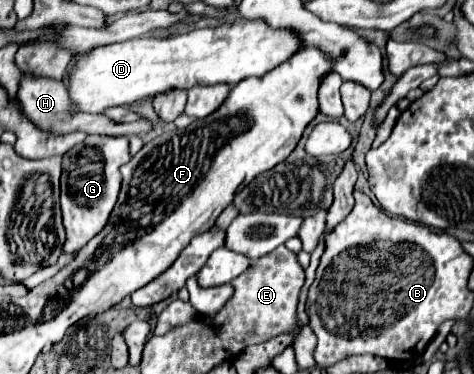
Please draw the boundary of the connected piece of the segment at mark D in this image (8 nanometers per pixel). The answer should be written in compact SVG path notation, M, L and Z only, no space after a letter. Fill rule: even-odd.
M239 19L235 23L223 23L215 29L195 29L185 35L167 37L167 39L129 39L123 43L113 43L99 47L75 61L67 73L67 91L71 99L71 113L103 113L103 109L115 105L129 105L133 101L153 97L171 89L191 89L195 85L237 85L247 77L263 77L269 69L275 69L279 63L287 61L297 49L301 49L301 39L293 29L273 29L263 19Z

